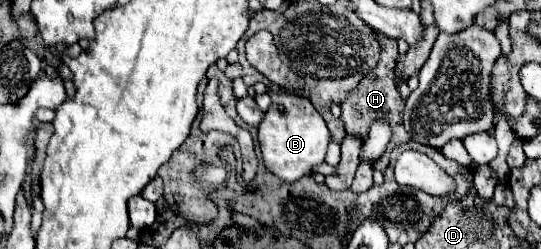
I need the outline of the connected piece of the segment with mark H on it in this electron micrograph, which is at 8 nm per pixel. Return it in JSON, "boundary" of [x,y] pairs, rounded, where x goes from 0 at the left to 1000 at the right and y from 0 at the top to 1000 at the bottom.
{"boundary":[[[702,137],[702,177],[706,177],[706,241],[699,249],[699,265],[691,273],[691,289],[678,297],[628,426],[630,478],[636,490],[638,530],[643,546],[654,546],[654,554],[662,554],[662,562],[673,562],[673,554],[680,546],[684,506],[688,506],[691,490],[699,490],[699,482],[710,482],[710,490],[721,506],[725,554],[721,554],[721,570],[717,570],[717,594],[713,594],[710,627],[699,635],[699,643],[691,643],[691,659],[688,659],[688,667],[699,667],[699,659],[702,659],[702,675],[710,683],[713,643],[717,643],[717,618],[721,618],[732,586],[758,570],[758,538],[754,538],[754,530],[747,522],[747,506],[743,506],[743,450],[747,450],[750,402],[736,378],[732,337],[728,337],[728,273],[732,273],[732,233],[736,233],[736,177],[732,177],[732,161],[721,161],[721,169],[717,169],[706,137]]]}

